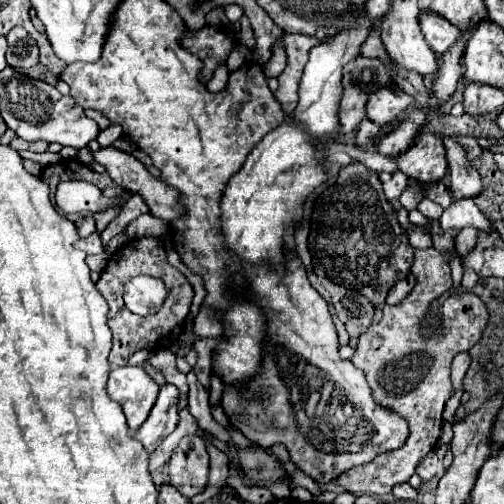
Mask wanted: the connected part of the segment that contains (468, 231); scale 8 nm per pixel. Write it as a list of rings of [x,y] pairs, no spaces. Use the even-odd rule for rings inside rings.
[[[466,227],[460,230],[458,240],[456,240],[456,250],[460,252],[460,256],[466,256],[477,240],[477,229],[473,227]]]

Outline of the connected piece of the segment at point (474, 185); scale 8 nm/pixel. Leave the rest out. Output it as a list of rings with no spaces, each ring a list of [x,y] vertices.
[[[444,138],[446,156],[450,166],[450,192],[456,200],[460,198],[476,198],[482,194],[484,186],[478,170],[466,160],[466,152],[462,146],[454,142],[454,138]]]

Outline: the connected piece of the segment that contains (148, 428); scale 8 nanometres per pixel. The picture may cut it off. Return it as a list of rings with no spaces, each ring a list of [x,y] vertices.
[[[172,384],[162,386],[148,420],[134,434],[134,438],[144,446],[148,454],[152,454],[162,444],[162,440],[174,432],[178,424],[176,404],[178,404],[178,388]]]

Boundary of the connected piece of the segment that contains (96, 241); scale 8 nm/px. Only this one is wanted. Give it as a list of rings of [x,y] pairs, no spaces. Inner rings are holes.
[[[94,232],[94,234],[88,236],[88,238],[80,238],[80,240],[76,242],[76,246],[78,246],[80,250],[84,250],[86,254],[100,254],[100,252],[104,252],[104,248],[102,248],[102,244],[100,244],[100,234],[98,234],[98,232]]]

